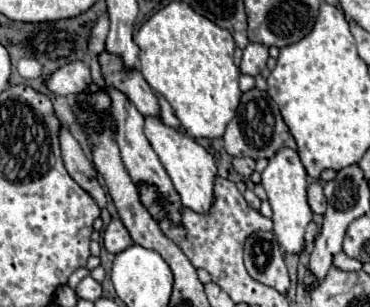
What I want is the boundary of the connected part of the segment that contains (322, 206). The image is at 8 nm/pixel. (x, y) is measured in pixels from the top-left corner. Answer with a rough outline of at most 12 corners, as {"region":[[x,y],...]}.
{"region":[[319,181],[309,185],[311,211],[323,215],[327,201]]}

